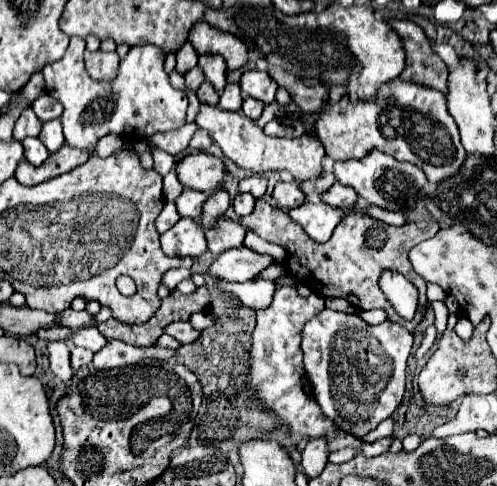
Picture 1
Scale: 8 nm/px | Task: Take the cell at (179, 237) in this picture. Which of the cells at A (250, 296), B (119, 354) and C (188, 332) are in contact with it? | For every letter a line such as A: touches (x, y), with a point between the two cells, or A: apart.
A: apart
B: apart
C: apart

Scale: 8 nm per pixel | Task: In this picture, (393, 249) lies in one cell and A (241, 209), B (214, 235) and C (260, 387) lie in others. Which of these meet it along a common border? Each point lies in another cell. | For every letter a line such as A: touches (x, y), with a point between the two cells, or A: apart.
A: touches (252, 211)
B: touches (244, 225)
C: touches (319, 294)

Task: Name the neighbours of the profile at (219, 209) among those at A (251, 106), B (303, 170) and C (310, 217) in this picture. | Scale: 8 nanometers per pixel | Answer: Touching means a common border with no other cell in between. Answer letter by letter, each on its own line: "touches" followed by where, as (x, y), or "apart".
A: apart
B: apart
C: apart

